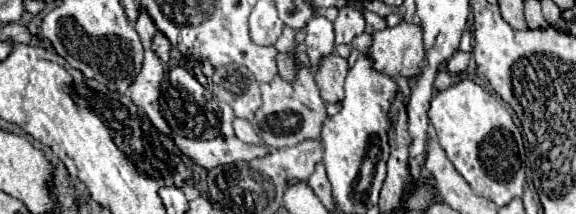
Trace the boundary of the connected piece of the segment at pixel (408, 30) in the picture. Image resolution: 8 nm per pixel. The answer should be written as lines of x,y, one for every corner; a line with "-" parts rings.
398,24
372,34
372,44
366,50
376,72
388,76
418,76
424,64
422,28
414,24

